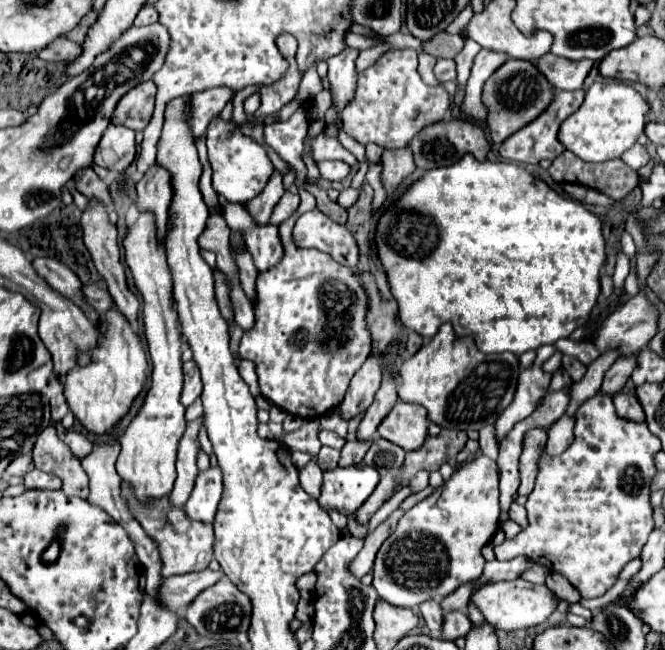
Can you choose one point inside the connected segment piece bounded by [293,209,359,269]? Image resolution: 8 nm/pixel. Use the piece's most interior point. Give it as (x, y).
(314, 229)

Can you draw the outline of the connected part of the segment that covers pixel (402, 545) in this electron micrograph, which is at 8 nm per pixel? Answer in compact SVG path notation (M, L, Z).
M477 457L438 488L440 492L401 517L397 529L377 553L373 587L383 601L395 607L417 609L429 599L443 599L457 587L477 581L485 565L481 549L499 529L499 469L493 459Z

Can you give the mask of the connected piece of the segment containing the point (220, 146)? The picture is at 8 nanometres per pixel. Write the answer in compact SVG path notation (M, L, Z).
M215 117L207 127L207 149L213 169L213 189L221 193L229 203L245 203L257 197L275 171L265 149L251 137L245 137L241 127L237 127L233 121L223 121L221 117Z

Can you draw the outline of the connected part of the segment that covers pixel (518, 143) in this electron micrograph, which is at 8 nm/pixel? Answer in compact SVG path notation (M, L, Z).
M553 89L553 91L555 91L553 99L547 105L547 109L535 121L527 123L525 127L521 127L519 131L515 131L511 137L507 137L499 145L499 155L503 159L517 161L517 163L539 163L541 159L553 161L557 155L561 155L565 151L563 143L559 141L559 127L583 103L585 91L583 89L577 89L577 91L559 91L559 89Z

